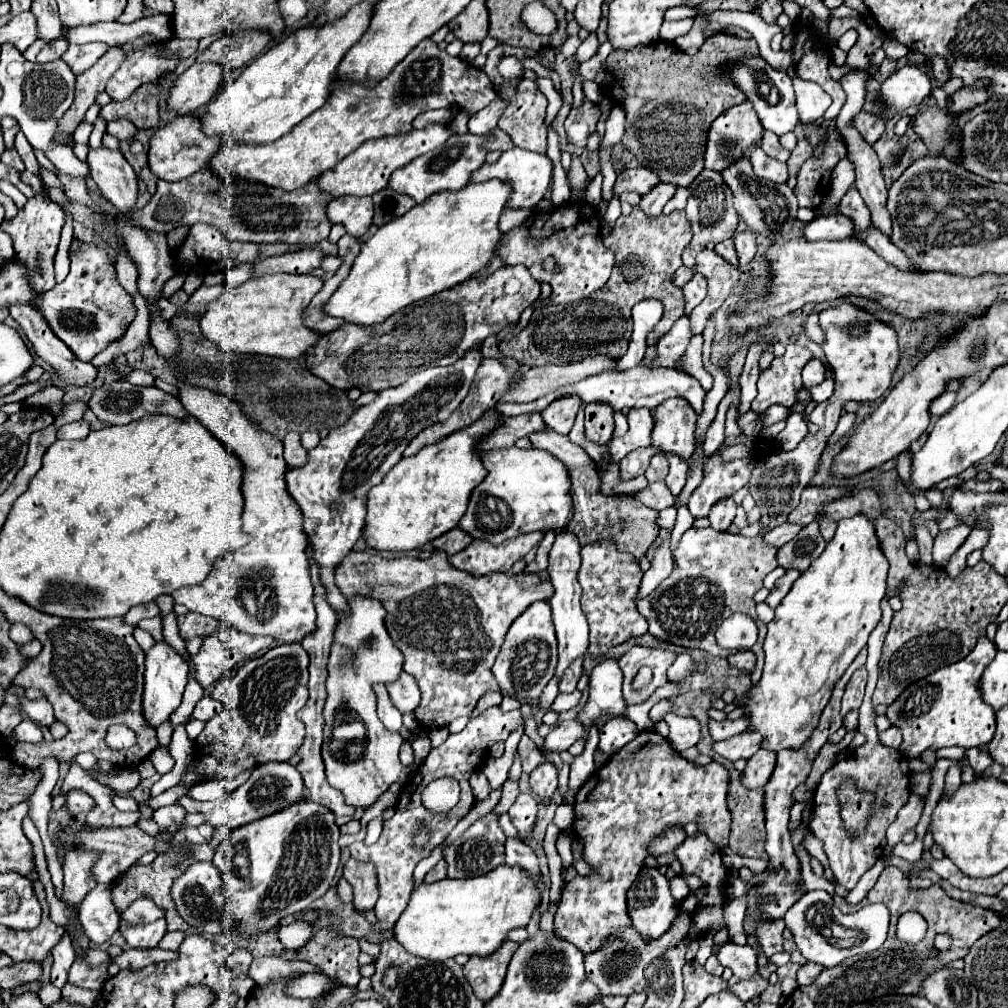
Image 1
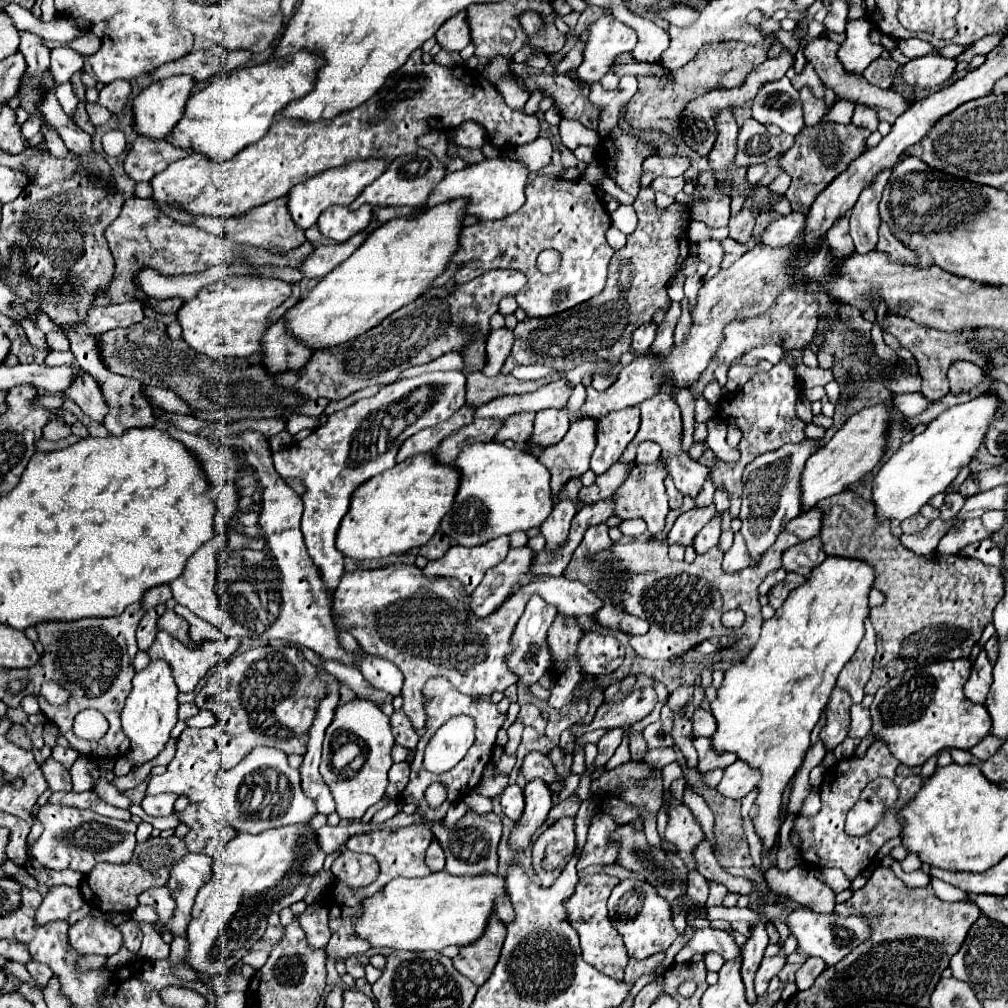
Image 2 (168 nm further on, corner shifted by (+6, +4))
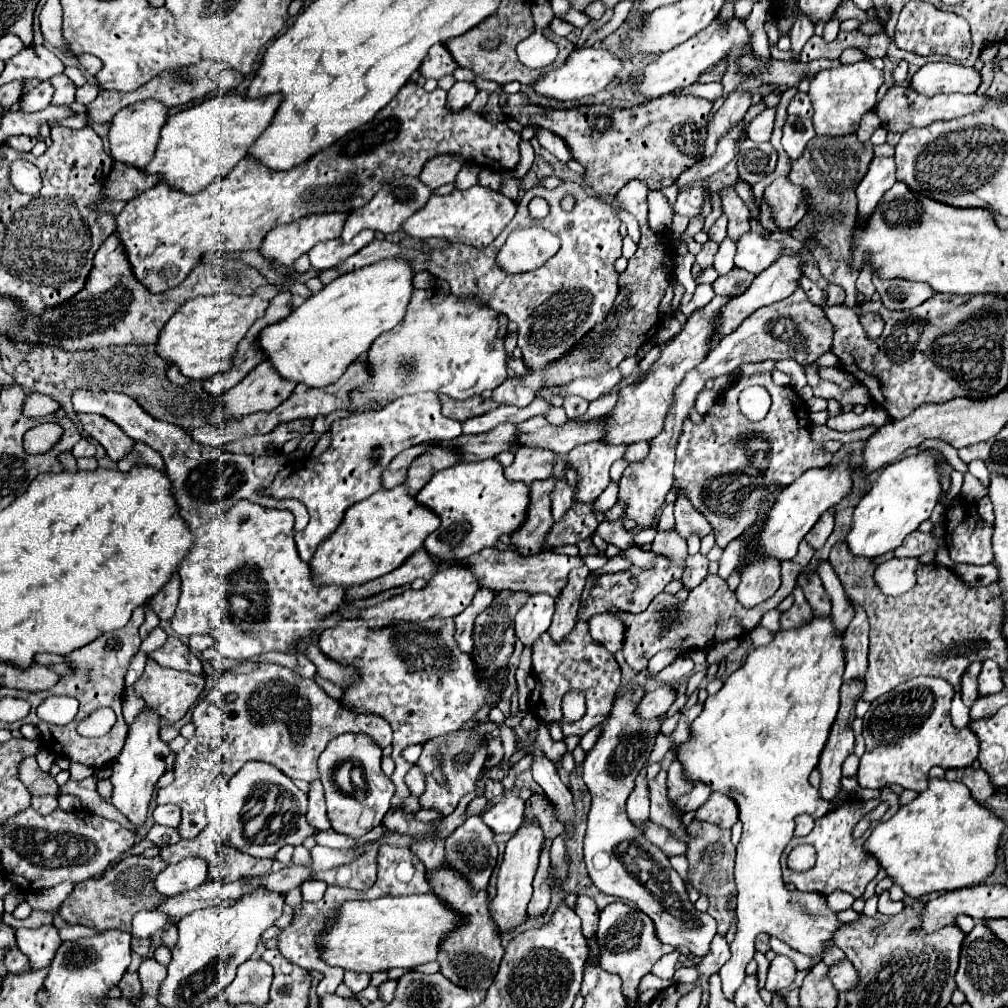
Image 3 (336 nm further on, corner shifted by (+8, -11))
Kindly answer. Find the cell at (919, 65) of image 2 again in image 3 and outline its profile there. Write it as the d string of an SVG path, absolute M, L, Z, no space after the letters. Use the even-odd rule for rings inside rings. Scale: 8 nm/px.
M948 62L922 66L912 76L910 82L910 86L916 92L926 96L936 96L940 93L975 93L980 84L982 84L980 70L961 64L948 64Z

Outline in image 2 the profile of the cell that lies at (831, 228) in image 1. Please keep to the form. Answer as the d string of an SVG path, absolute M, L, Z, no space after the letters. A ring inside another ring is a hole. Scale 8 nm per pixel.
M792 213L774 221L762 233L760 241L772 247L782 247L788 243L800 243L800 233L804 233L804 213Z

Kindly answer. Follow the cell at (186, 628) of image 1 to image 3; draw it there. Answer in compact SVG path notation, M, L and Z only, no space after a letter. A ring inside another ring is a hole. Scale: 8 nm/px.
M168 638L162 648L154 650L148 656L152 656L160 666L166 666L166 668L174 668L182 672L186 670L190 674L204 674L202 662L178 638Z

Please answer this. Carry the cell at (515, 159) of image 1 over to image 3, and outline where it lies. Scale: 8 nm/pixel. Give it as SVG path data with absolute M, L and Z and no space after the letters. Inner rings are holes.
M476 184L464 192L454 190L448 196L432 194L426 206L402 224L402 230L408 236L420 238L420 240L444 238L452 244L468 244L474 248L486 248L502 232L502 228L514 218L514 214L516 214L516 204L510 198Z

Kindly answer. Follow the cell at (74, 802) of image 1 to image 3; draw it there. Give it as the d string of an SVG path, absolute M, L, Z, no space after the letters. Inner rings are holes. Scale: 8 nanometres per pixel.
M34 756L22 760L20 768L18 768L18 778L22 780L22 784L26 784L26 788L30 790L30 794L34 796L44 796L44 794L52 794L52 796L60 796L60 788L56 784L56 780L42 772L38 768L38 762Z

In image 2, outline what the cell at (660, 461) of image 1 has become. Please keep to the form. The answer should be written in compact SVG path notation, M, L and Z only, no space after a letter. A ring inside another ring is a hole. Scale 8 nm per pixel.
M644 441L644 443L638 447L636 463L638 463L638 465L648 465L648 463L656 461L656 457L660 457L660 445L656 445L654 441Z

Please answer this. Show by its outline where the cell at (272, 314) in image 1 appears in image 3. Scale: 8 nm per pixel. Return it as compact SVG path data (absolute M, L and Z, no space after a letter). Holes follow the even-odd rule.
M212 294L188 300L178 312L162 326L156 342L156 352L168 366L176 366L180 374L204 380L232 366L232 354L238 342L246 336L250 326L264 316L268 302L258 296L236 296L236 294Z

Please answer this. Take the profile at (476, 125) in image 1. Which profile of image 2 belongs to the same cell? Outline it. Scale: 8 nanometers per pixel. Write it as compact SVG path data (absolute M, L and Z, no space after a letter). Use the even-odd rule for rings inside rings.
M466 121L454 131L454 141L462 147L474 147L480 149L486 143L486 133L482 125L476 125L476 121Z

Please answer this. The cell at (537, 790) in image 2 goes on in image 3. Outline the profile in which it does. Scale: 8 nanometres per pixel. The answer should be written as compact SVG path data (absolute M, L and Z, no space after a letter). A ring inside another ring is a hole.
M526 818L526 824L520 826L520 830L514 834L514 838L506 844L504 862L498 870L498 894L488 904L490 918L498 926L500 934L510 932L516 926L520 926L522 922L526 922L526 906L532 898L532 878L538 868L538 856L540 856L542 842L544 842L542 830L538 828L538 824L534 824L534 820Z

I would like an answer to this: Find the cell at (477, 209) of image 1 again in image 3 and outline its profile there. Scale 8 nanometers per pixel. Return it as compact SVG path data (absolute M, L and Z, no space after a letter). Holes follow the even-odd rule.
M402 258L382 260L342 274L292 310L286 320L266 326L258 334L258 346L282 378L310 388L330 386L352 362L368 352L380 334L402 320L414 290L412 276L412 264Z

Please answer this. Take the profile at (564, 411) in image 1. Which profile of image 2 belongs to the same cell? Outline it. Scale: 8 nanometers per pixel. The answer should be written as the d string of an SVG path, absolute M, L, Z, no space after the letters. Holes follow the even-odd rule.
M544 409L536 413L532 443L542 447L554 445L566 435L568 427L570 427L570 421L568 421L566 409Z

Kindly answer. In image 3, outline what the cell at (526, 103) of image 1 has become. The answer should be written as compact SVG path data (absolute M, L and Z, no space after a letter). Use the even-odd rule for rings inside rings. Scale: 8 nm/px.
M408 82L396 94L396 98L386 108L382 108L378 116L374 116L370 124L354 130L344 138L344 142L336 142L330 150L312 156L298 168L288 172L270 172L266 166L244 158L228 176L214 180L202 192L192 196L182 194L168 184L156 184L124 206L124 210L116 216L116 234L138 282L142 282L150 292L158 294L178 286L206 254L258 250L270 228L320 212L354 212L366 206L384 184L390 184L402 176L418 176L426 160L432 156L454 154L492 170L514 170L520 160L518 144L520 134L512 132L504 122L488 122L482 114L474 114L470 108L450 112L446 108L446 92L442 88L426 94L420 86Z

